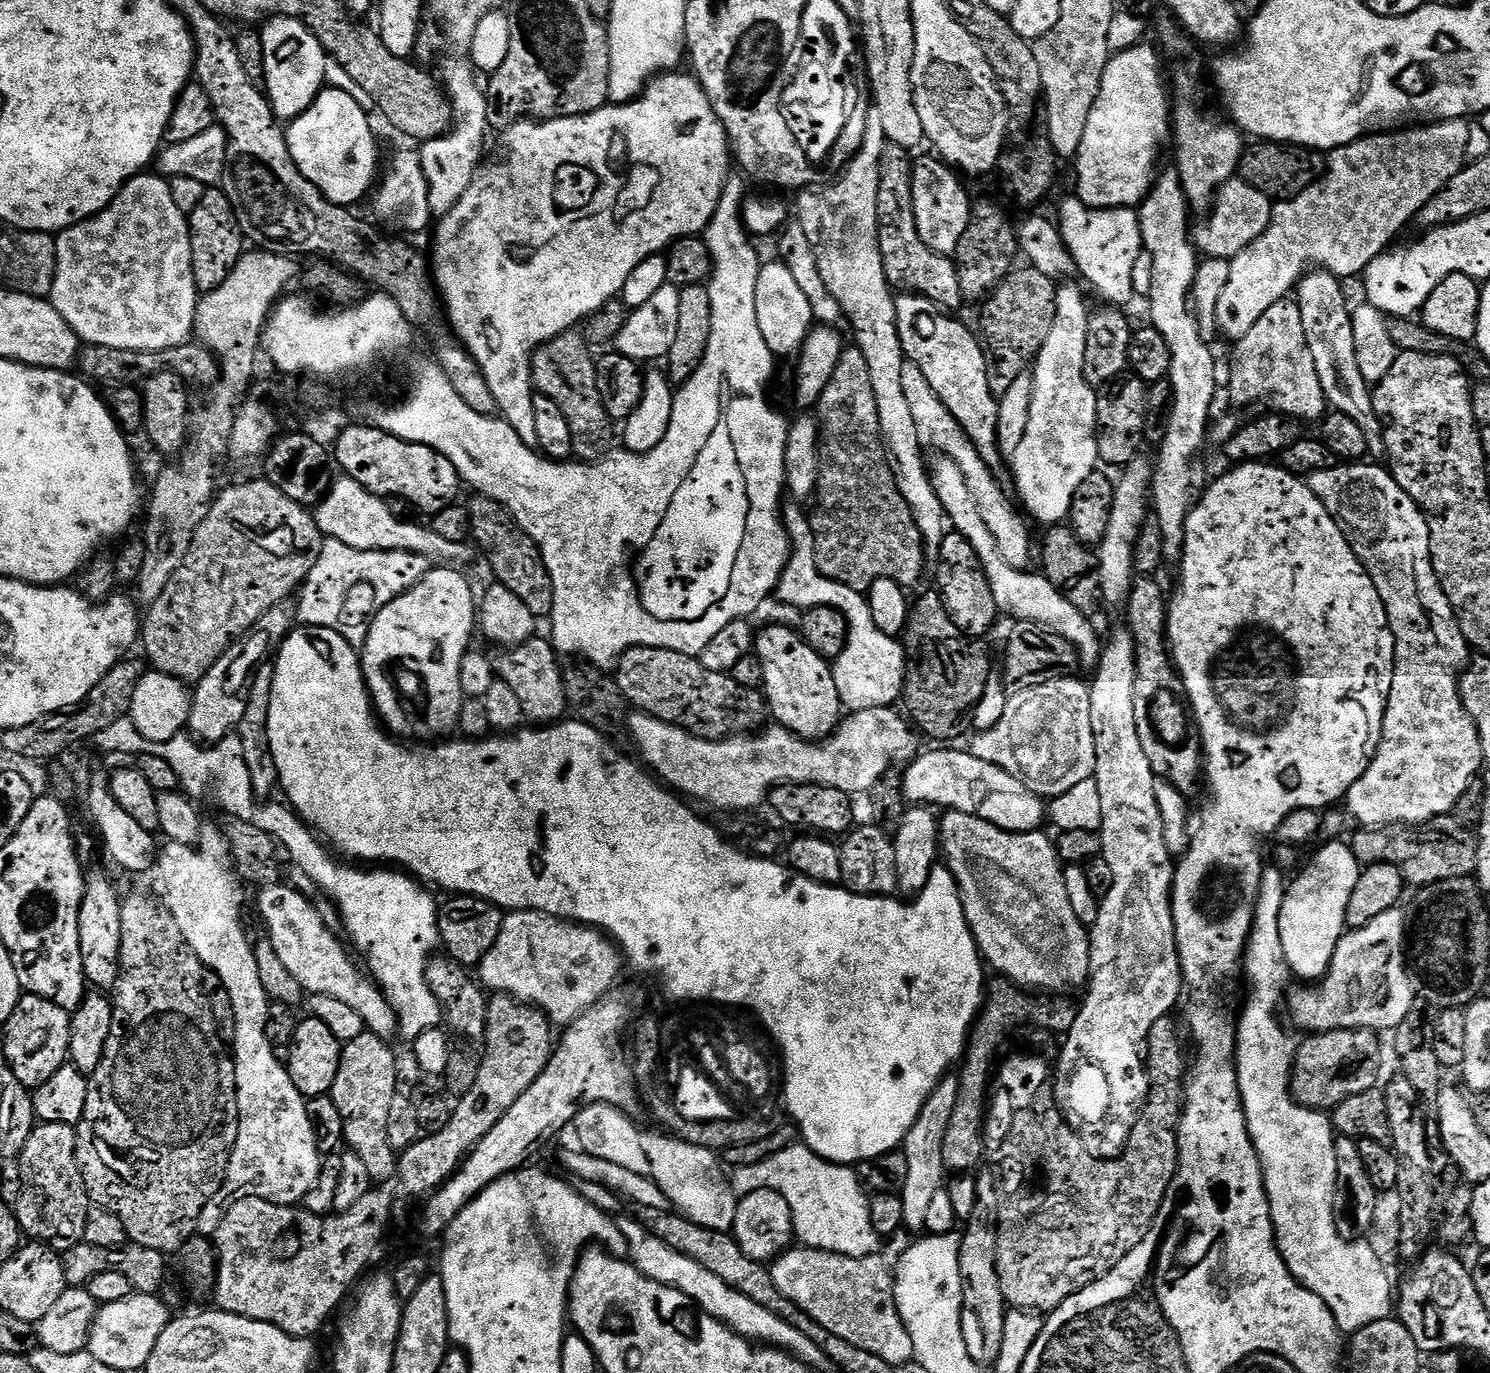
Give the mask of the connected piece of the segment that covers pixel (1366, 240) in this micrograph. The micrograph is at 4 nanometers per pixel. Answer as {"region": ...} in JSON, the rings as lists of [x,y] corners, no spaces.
{"region":[[[1442,120],[1423,126],[1408,126],[1403,130],[1389,130],[1369,134],[1341,148],[1333,148],[1326,156],[1324,175],[1291,200],[1279,201],[1273,207],[1270,226],[1246,250],[1232,257],[1228,265],[1228,281],[1218,294],[1216,327],[1219,335],[1229,342],[1240,340],[1274,306],[1285,299],[1300,283],[1301,276],[1313,266],[1330,272],[1337,278],[1359,277],[1374,258],[1393,247],[1396,235],[1458,174],[1466,163],[1466,142],[1470,142],[1469,121]]]}

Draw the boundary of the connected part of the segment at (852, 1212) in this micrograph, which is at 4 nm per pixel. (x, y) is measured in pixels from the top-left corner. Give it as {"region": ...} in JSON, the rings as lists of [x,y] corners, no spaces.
{"region":[[[794,1142],[778,1154],[757,1164],[732,1168],[730,1183],[737,1194],[759,1188],[772,1188],[786,1198],[792,1211],[792,1231],[795,1239],[806,1248],[821,1248],[843,1256],[871,1256],[882,1240],[872,1225],[870,1203],[851,1167],[823,1160],[803,1142]]]}

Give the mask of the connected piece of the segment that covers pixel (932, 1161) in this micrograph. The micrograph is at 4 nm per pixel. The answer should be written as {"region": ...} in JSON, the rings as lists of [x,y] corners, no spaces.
{"region":[[[949,1074],[941,1078],[938,1086],[926,1098],[914,1126],[910,1126],[908,1137],[904,1139],[902,1150],[906,1154],[906,1182],[899,1193],[904,1218],[903,1227],[920,1234],[924,1232],[928,1208],[934,1194],[942,1191],[946,1184],[946,1169],[942,1162],[942,1138],[946,1138],[946,1129],[950,1126],[950,1117],[954,1114],[954,1105],[958,1102],[960,1077]]]}

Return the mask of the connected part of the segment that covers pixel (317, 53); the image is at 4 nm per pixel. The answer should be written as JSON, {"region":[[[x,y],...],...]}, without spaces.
{"region":[[[274,16],[264,26],[264,57],[268,63],[270,84],[272,80],[271,106],[281,121],[288,122],[306,111],[325,87],[326,53],[318,38],[314,38],[314,34],[300,19]]]}

